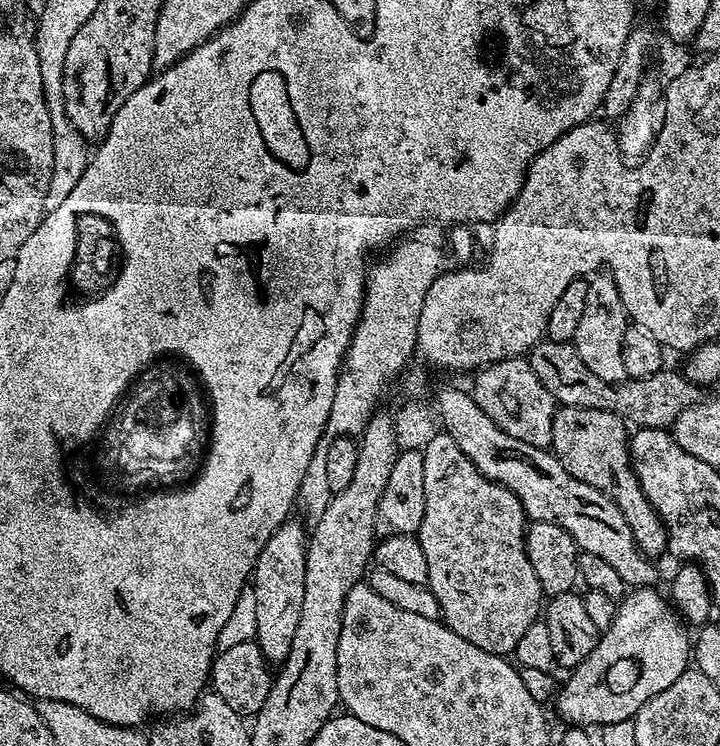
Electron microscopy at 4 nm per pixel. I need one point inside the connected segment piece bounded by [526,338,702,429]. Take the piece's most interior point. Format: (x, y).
(655, 401)

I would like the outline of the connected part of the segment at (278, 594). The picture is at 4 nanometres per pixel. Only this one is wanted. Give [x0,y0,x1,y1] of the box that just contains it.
[250,518,306,666]

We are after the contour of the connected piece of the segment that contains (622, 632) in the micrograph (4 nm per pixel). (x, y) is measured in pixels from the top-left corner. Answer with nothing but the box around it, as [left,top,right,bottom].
[554,586,690,726]

